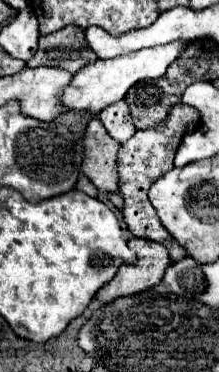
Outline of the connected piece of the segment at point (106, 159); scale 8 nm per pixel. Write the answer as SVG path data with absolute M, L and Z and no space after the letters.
M93 117L93 121L87 125L85 137L85 159L83 159L83 173L93 181L93 185L103 193L115 193L119 191L119 173L117 173L117 151L121 147L119 141L115 141L103 123Z

